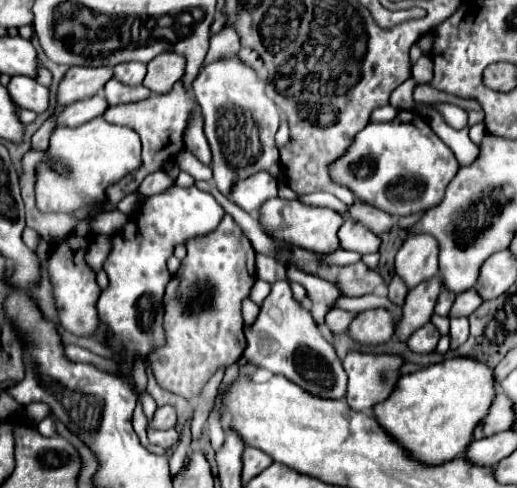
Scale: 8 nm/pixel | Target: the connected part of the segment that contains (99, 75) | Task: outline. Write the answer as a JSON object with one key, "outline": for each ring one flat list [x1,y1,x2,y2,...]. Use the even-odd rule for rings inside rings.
{"outline":[[71,67,63,77,57,93,57,103,69,105,77,99,93,97,103,91,103,85,113,77,109,67]]}

